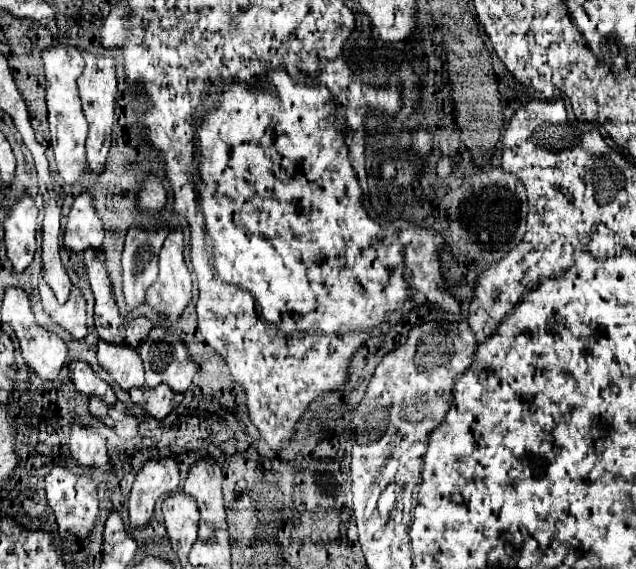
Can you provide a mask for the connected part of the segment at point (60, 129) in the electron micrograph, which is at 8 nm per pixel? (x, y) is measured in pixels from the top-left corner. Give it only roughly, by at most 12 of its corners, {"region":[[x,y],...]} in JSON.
{"region":[[41,53],[51,145],[65,183],[79,181],[87,121],[77,79],[83,53]]}

